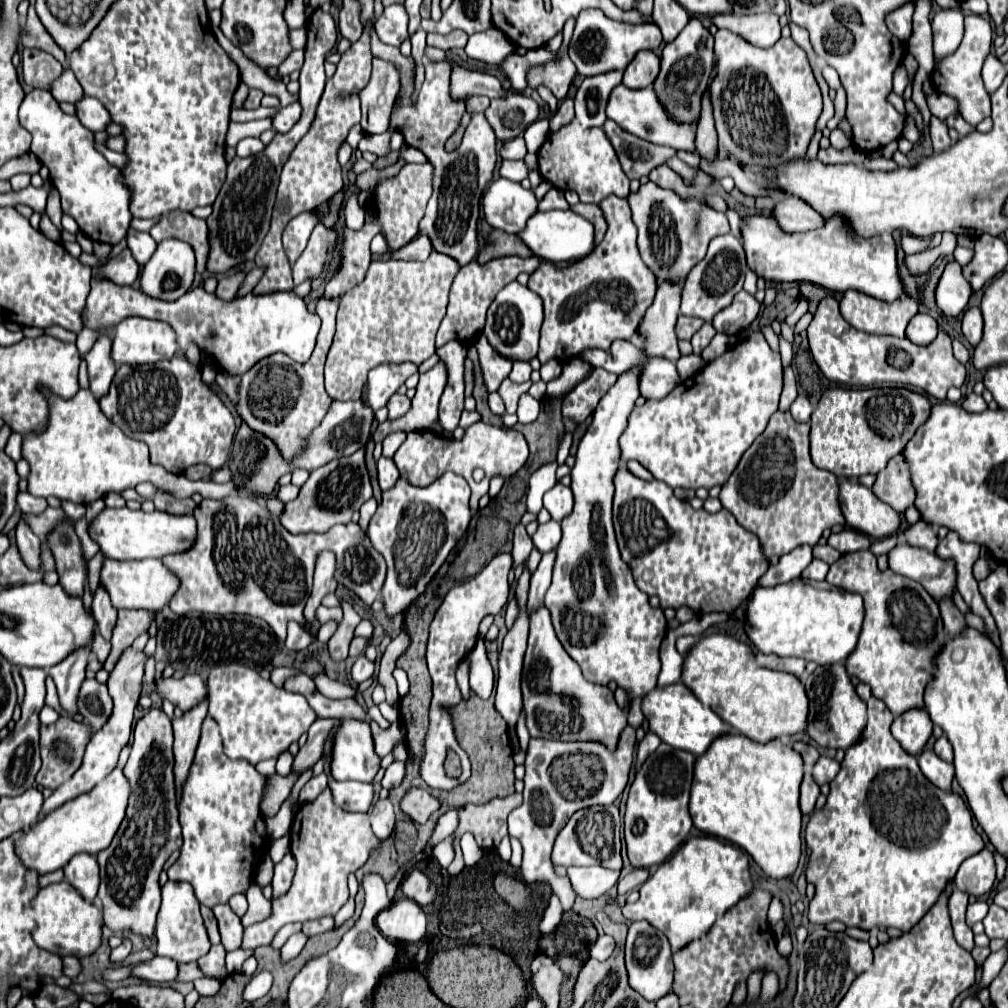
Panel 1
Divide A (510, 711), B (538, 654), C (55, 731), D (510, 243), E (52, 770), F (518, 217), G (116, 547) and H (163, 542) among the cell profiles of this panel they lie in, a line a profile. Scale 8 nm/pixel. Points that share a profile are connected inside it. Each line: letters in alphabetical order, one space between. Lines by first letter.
A
B
C E
D
F
G H

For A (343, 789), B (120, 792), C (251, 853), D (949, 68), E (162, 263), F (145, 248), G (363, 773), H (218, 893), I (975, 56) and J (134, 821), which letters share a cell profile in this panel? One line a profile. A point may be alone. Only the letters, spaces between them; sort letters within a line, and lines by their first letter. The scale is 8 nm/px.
A
B
C H
D I
E
F
G
J

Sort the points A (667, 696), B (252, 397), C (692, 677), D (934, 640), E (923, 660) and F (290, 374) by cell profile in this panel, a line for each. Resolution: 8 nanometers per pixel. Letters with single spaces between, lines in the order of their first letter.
A
B F
C
D E

